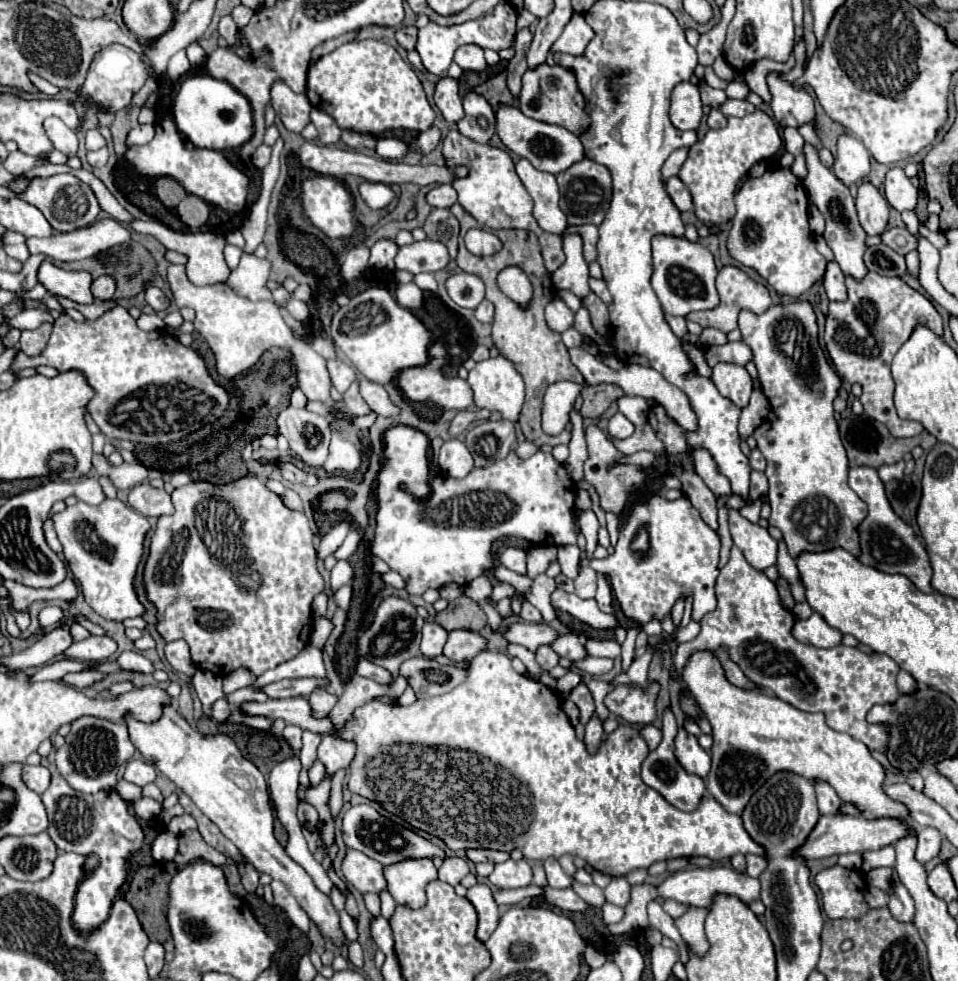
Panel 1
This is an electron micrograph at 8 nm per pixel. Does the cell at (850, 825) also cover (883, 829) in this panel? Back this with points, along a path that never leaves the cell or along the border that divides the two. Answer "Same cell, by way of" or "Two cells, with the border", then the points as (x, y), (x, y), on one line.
Same cell, by way of (866, 826)

